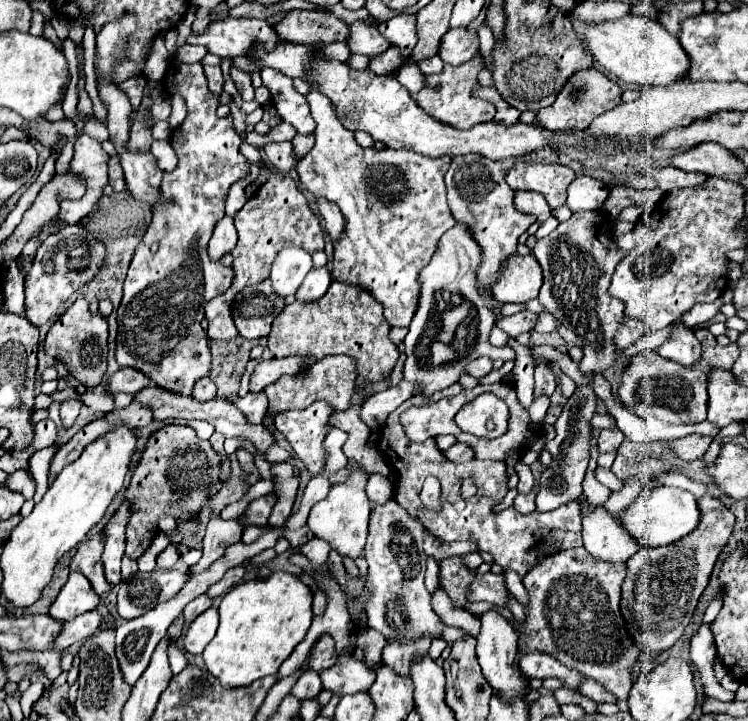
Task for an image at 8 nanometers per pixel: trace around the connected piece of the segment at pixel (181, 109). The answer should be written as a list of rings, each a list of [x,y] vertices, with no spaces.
[[[170,94],[170,100],[172,100],[172,114],[170,114],[170,118],[168,118],[168,122],[170,122],[170,126],[176,130],[182,122],[184,122],[184,118],[186,118],[186,102],[182,100],[182,96],[180,94]]]

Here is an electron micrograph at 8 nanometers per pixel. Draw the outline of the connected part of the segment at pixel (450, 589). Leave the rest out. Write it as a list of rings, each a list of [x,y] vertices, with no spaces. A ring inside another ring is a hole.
[[[446,558],[440,562],[438,580],[458,608],[466,608],[464,604],[468,604],[466,588],[470,586],[470,578],[474,578],[474,572],[462,564],[462,558]]]

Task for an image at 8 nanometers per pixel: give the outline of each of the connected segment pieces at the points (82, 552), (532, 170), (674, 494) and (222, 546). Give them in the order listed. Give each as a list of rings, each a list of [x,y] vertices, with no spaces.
[[[98,532],[94,536],[90,536],[88,540],[84,540],[70,564],[70,570],[82,570],[86,574],[86,578],[92,582],[94,590],[104,596],[112,590],[112,586],[106,582],[104,578],[104,568],[102,568],[102,550],[104,550],[104,532]]]
[[[518,162],[506,172],[506,182],[512,190],[530,190],[542,194],[551,209],[566,203],[568,184],[576,178],[574,170],[544,162]]]
[[[658,486],[658,488],[642,488],[640,496],[626,506],[624,512],[618,514],[618,520],[622,528],[630,534],[630,538],[638,546],[646,548],[658,548],[658,546],[668,546],[698,526],[698,504],[694,502],[694,496],[686,490],[680,488],[668,488],[668,486]]]
[[[212,510],[208,528],[206,528],[206,536],[204,536],[204,548],[202,548],[202,558],[196,566],[190,568],[188,578],[206,570],[216,558],[220,558],[224,554],[224,550],[232,544],[236,544],[242,538],[242,526],[238,522],[226,522],[220,518],[220,512]]]

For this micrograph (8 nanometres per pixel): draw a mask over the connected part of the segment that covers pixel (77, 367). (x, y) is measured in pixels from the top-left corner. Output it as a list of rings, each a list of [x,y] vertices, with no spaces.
[[[80,296],[48,330],[44,340],[46,356],[60,360],[68,374],[86,386],[100,384],[106,372],[106,354],[108,354],[108,322],[102,314],[92,314],[88,302]]]

